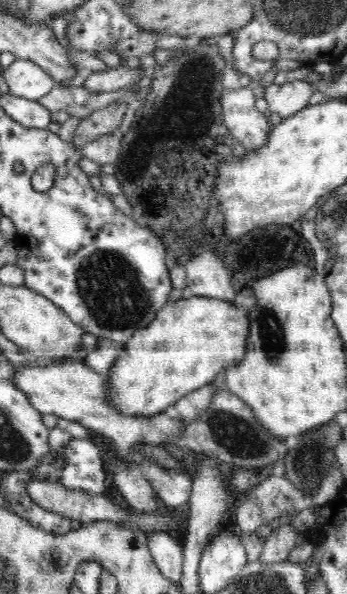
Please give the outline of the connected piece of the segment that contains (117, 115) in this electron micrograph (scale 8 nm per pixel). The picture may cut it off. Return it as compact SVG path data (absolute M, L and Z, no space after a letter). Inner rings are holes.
M111 103L102 110L97 110L89 117L81 119L74 131L72 144L81 148L88 141L98 139L100 135L115 134L126 115L128 104Z

